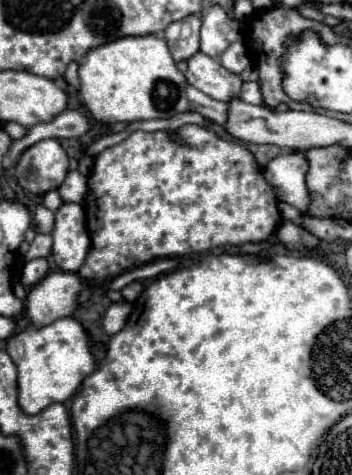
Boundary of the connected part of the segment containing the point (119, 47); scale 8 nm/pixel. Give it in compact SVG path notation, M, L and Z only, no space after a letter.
M158 35L114 39L102 47L90 49L80 63L78 77L84 107L98 123L166 119L180 111L198 111L218 125L226 123L226 103L210 99L192 87L184 73L178 71L166 39Z

